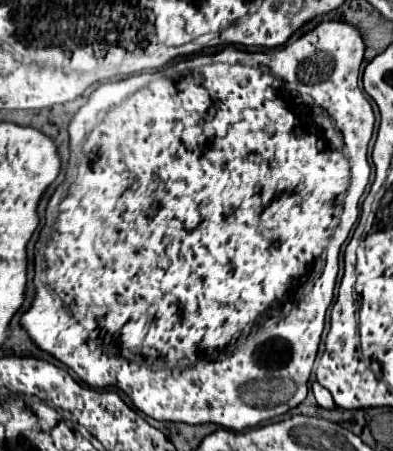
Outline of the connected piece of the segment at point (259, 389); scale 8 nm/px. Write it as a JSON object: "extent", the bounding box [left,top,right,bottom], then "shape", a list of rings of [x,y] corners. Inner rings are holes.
{"extent":[20,20,374,430],"shape":[[[332,20],[332,22],[318,24],[314,30],[302,34],[298,40],[292,40],[282,48],[270,50],[270,54],[224,48],[222,52],[216,52],[216,54],[202,54],[196,58],[170,64],[164,70],[144,70],[144,72],[131,74],[124,78],[126,80],[119,80],[120,82],[111,80],[99,83],[98,90],[88,100],[90,104],[78,110],[69,124],[70,140],[76,145],[77,151],[83,151],[83,141],[77,136],[85,136],[86,127],[90,127],[90,134],[84,142],[86,150],[74,160],[78,168],[74,182],[68,188],[55,190],[46,208],[45,226],[39,238],[39,242],[46,242],[46,254],[44,254],[46,256],[46,284],[36,282],[36,298],[30,310],[20,320],[26,332],[30,334],[30,338],[38,344],[38,348],[52,354],[70,370],[74,370],[74,374],[84,384],[92,388],[116,388],[124,392],[138,410],[142,410],[154,420],[186,422],[186,424],[212,422],[212,424],[220,424],[232,430],[244,430],[244,428],[258,426],[260,422],[266,422],[298,406],[308,394],[308,378],[310,378],[312,364],[318,352],[320,334],[324,330],[326,308],[332,302],[334,282],[336,282],[339,270],[340,246],[348,238],[348,232],[358,218],[358,200],[370,178],[368,142],[372,138],[374,112],[372,112],[370,102],[358,88],[358,70],[362,64],[362,56],[364,56],[364,42],[360,38],[358,28]],[[258,56],[264,56],[268,64],[276,60],[274,56],[280,56],[280,78],[284,82],[276,78],[268,66],[256,66],[260,64]],[[206,146],[214,146],[214,162],[206,162]],[[262,314],[264,316],[288,314],[288,316],[276,324],[270,324],[270,346],[262,346],[262,350],[254,354],[254,362],[250,362],[250,366],[242,366],[242,346],[238,338],[248,336],[254,328],[256,318]]]}

